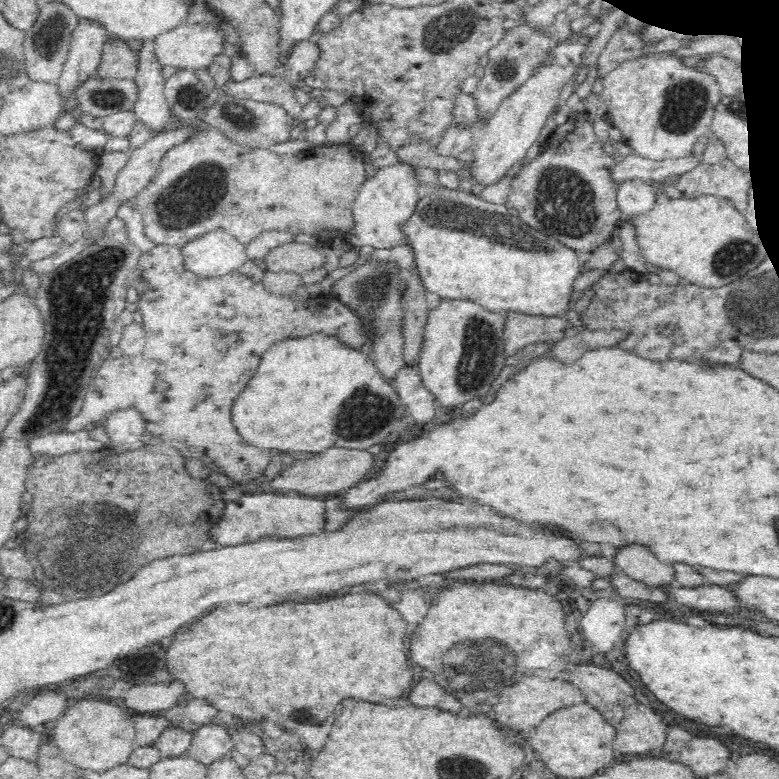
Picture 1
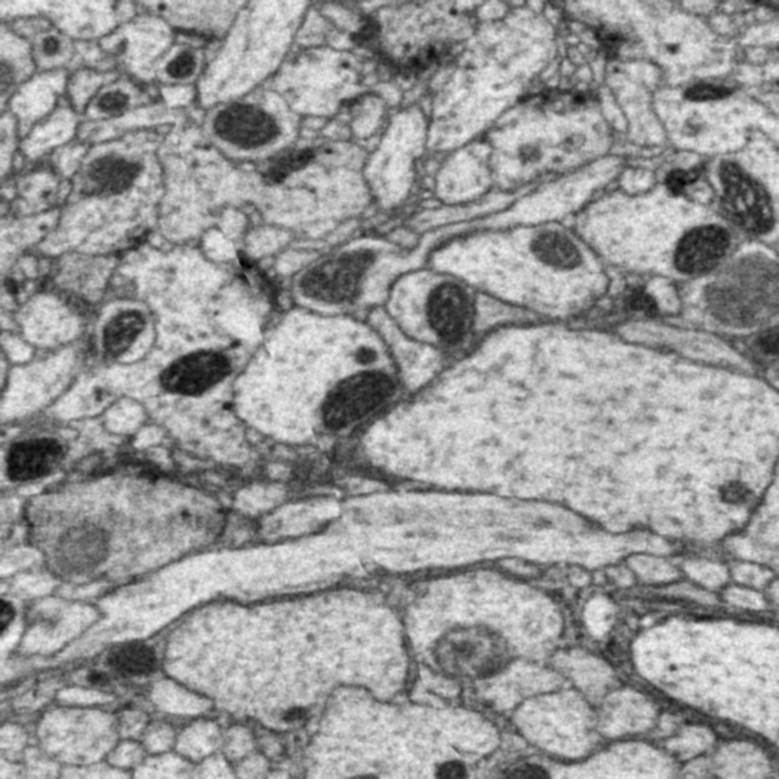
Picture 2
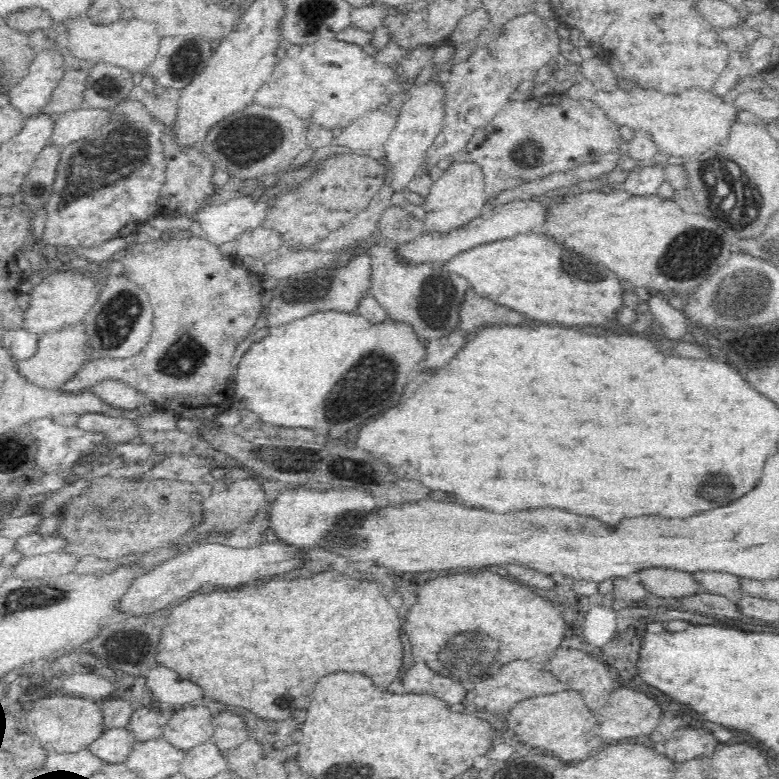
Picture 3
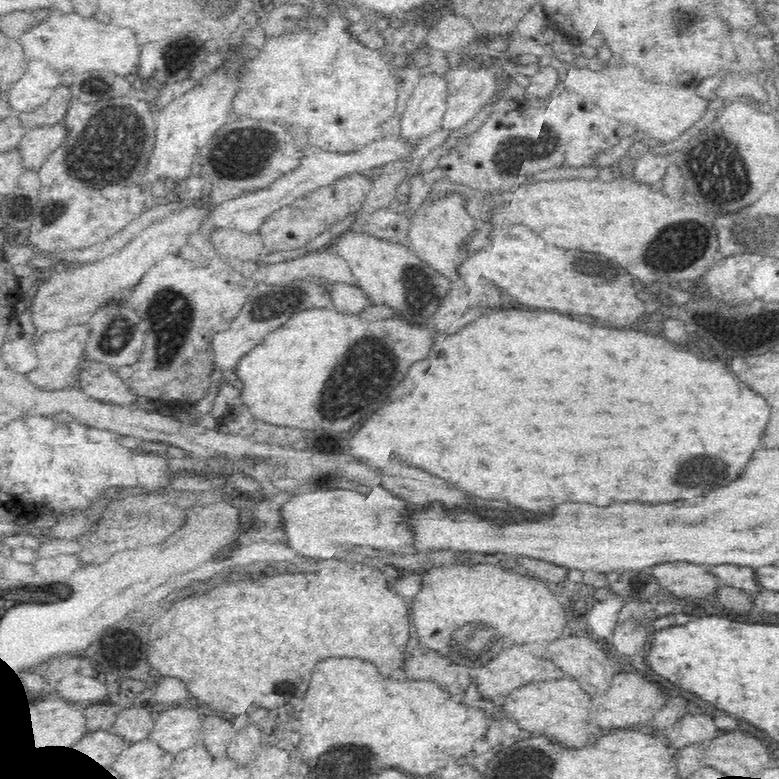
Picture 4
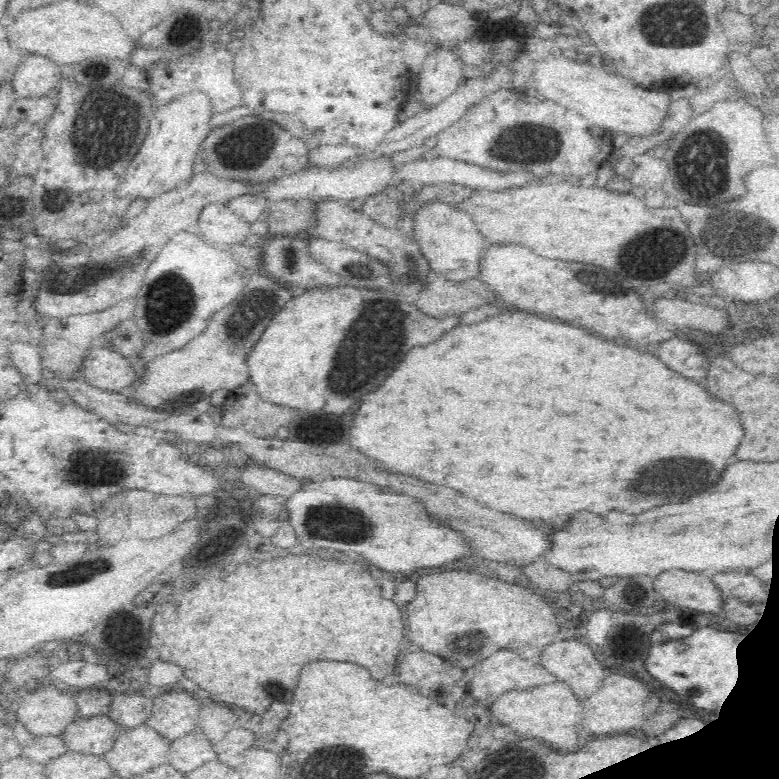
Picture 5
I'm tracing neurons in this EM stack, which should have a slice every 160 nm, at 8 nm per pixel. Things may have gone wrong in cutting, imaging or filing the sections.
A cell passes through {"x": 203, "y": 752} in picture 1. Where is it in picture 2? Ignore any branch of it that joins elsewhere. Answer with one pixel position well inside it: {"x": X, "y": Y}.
{"x": 203, "y": 736}

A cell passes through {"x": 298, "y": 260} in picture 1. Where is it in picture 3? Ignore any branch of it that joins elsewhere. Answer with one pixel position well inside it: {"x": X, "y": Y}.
{"x": 258, "y": 242}

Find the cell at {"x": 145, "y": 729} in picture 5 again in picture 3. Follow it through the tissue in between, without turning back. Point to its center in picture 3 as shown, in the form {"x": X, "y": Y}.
{"x": 153, "y": 761}

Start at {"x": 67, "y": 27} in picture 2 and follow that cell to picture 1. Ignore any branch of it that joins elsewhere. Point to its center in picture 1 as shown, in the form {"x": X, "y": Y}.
{"x": 133, "y": 8}

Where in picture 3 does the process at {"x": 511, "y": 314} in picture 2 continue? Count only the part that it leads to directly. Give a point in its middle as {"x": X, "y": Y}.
{"x": 474, "y": 311}

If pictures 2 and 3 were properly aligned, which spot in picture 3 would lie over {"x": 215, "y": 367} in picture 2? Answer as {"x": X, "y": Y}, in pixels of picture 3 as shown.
{"x": 212, "y": 360}

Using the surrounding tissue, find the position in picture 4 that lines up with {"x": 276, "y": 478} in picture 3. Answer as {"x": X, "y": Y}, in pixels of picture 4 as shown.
{"x": 272, "y": 487}

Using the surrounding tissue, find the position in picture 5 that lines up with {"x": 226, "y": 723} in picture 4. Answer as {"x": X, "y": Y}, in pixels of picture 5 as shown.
{"x": 230, "y": 714}

